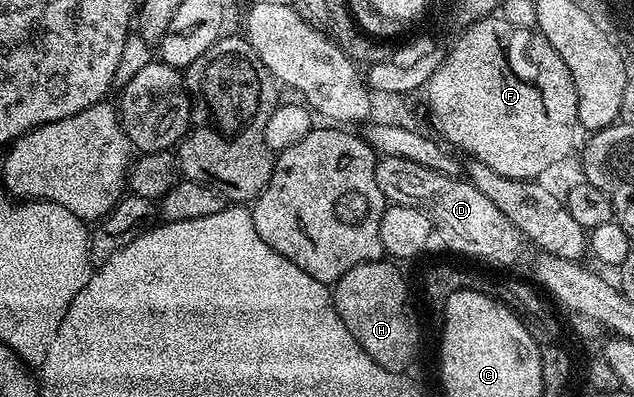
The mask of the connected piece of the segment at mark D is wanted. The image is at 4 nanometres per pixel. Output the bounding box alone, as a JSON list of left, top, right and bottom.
[380,158,522,263]

